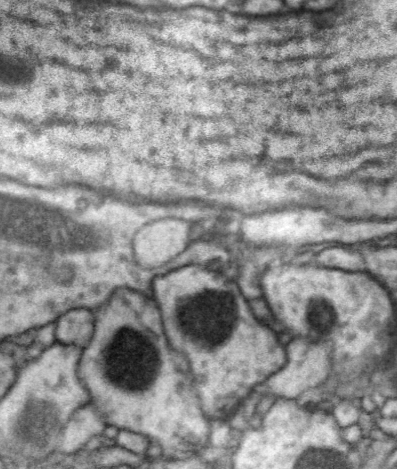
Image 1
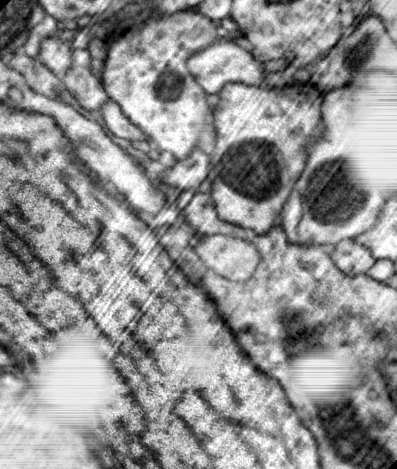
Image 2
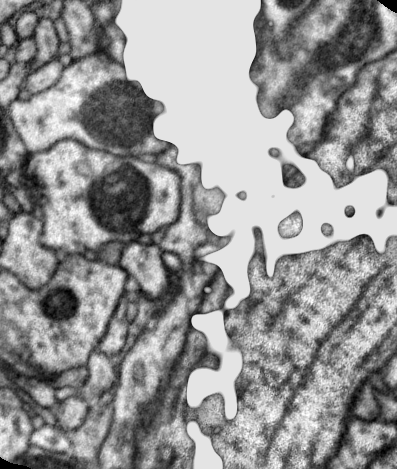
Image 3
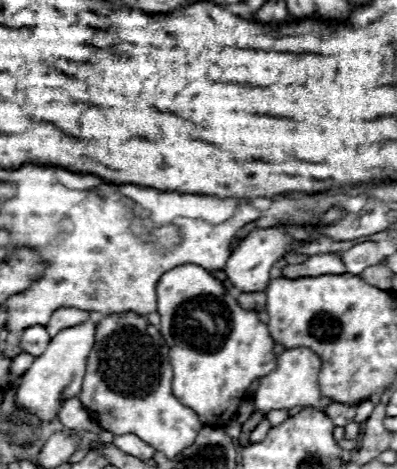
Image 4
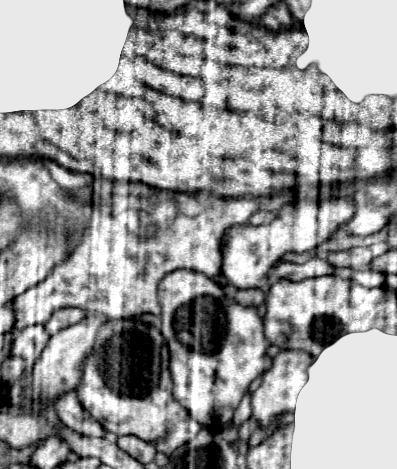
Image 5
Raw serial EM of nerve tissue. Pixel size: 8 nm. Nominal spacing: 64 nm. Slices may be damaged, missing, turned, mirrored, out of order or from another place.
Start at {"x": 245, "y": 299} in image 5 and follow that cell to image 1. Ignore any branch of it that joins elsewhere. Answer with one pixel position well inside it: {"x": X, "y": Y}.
{"x": 261, "y": 310}

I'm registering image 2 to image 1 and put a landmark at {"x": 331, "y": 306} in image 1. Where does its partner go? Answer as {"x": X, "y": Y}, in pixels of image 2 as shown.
{"x": 154, "y": 91}

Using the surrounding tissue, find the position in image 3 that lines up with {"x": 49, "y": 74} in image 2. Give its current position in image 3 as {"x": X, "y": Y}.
{"x": 87, "y": 422}

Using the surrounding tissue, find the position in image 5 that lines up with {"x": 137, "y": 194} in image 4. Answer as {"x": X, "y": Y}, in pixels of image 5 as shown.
{"x": 137, "y": 194}

